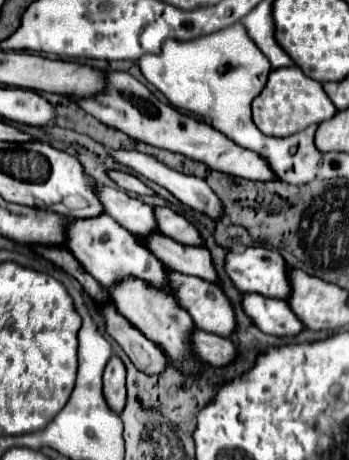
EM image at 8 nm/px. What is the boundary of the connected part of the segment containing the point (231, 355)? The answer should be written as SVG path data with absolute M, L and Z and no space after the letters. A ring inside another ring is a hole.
M195 330L193 350L203 362L217 366L217 368L233 364L239 354L233 340L227 340L227 338L215 336L215 334L207 334L203 330Z

